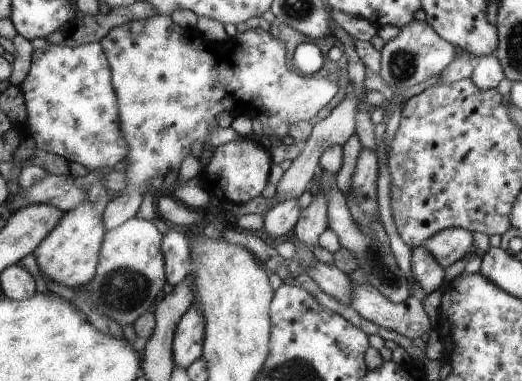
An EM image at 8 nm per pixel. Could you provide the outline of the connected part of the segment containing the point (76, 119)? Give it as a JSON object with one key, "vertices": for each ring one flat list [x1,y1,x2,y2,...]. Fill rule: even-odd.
{"vertices":[[101,42,73,47,51,44,49,49,37,50,31,73,21,89,28,111,24,126,38,149,61,155,70,162,81,163,89,170,111,170,116,163,126,159,128,141,120,128,120,104,112,84,112,66]]}

